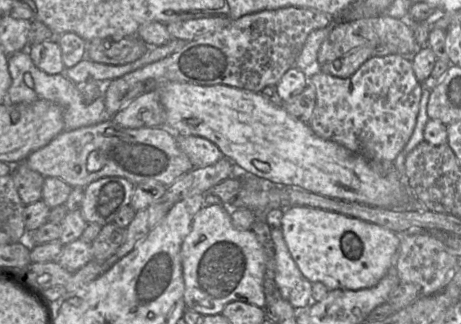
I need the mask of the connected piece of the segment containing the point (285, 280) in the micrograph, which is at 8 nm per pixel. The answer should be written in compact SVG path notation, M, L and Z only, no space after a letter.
M271 228L275 249L275 283L283 299L288 300L292 289L304 276L293 260L280 228Z

